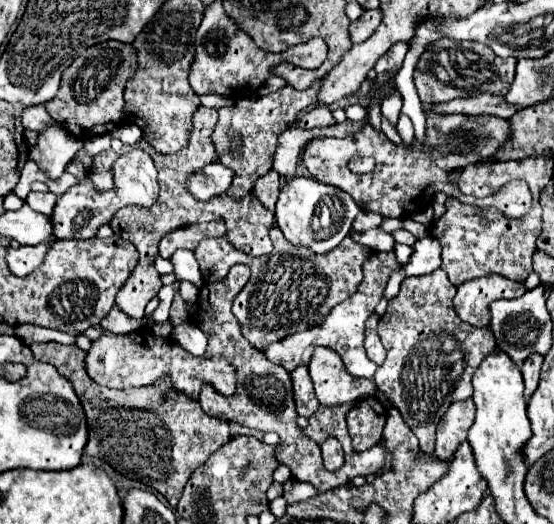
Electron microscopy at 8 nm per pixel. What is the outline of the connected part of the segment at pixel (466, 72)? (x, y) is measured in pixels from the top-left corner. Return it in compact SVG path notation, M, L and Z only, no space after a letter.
M441 38L439 42L427 46L427 50L419 56L415 66L413 82L419 94L419 100L425 106L449 102L453 98L463 98L471 94L507 94L515 76L515 58L499 58L493 54L489 46L479 42L455 42L449 38Z

